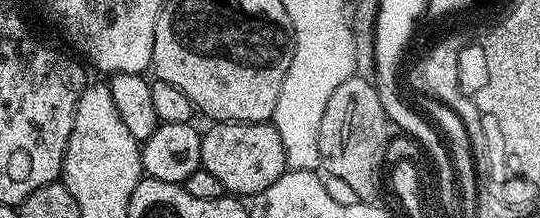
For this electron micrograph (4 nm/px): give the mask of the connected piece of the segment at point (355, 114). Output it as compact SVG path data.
M353 75L333 90L333 98L329 98L329 106L325 106L325 118L321 118L319 149L322 167L327 167L330 175L348 180L363 202L378 201L379 183L385 180L383 163L387 160L393 125L383 102L384 97L371 80Z

